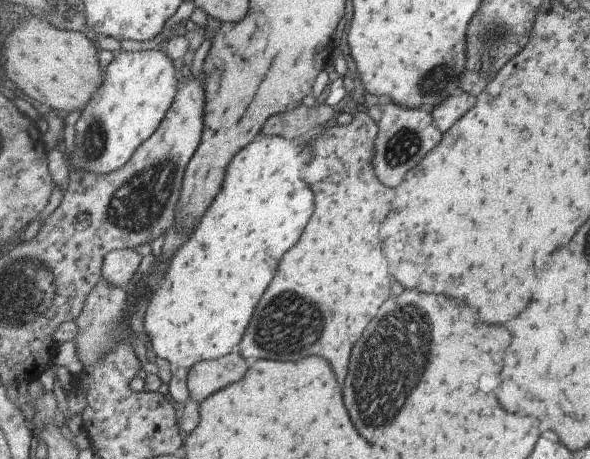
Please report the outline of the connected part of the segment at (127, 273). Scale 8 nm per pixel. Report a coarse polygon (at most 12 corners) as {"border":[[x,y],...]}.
{"border":[[113,250],[103,280],[126,288],[141,266],[137,250]]}

